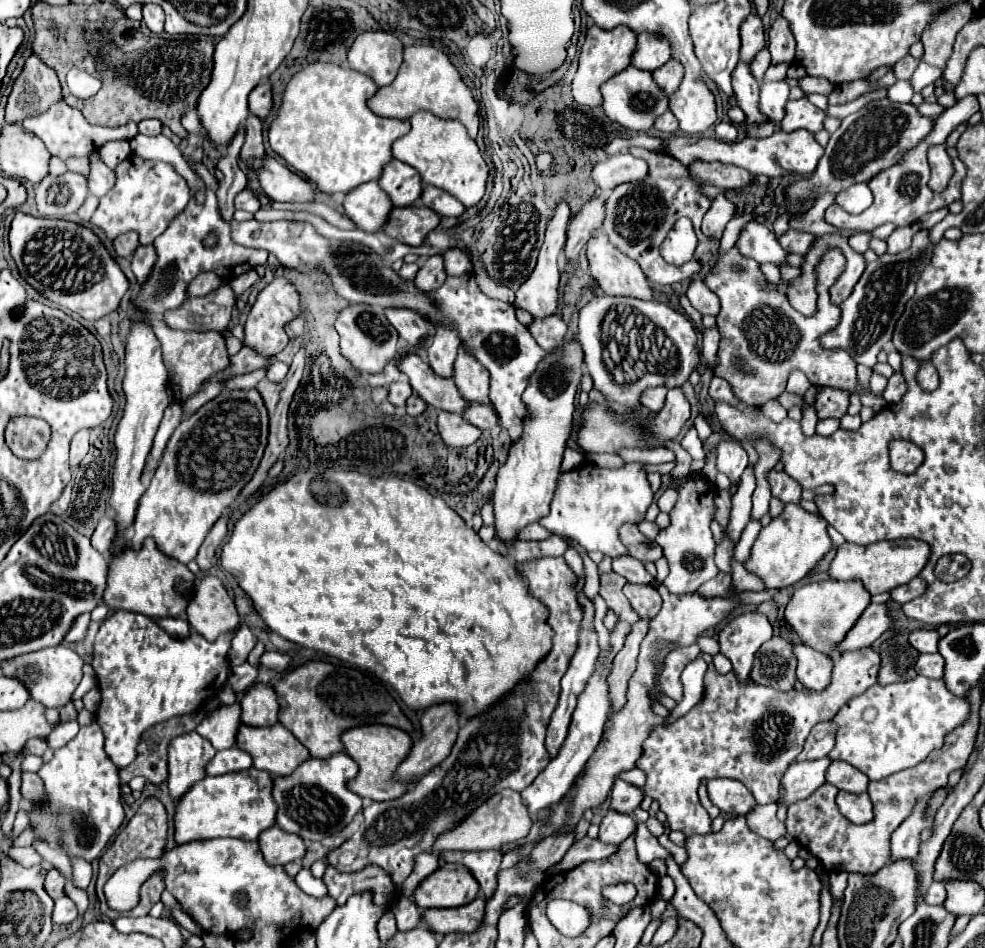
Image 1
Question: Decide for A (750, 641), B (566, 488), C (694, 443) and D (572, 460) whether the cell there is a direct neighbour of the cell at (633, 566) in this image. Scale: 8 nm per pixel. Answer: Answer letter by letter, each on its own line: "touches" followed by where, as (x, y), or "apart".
A: apart
B: touches (619, 556)
C: apart
D: apart

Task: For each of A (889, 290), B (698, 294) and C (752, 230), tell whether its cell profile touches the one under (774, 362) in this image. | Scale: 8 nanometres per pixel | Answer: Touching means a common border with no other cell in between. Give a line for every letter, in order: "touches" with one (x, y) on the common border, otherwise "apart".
A: touches (838, 348)
B: touches (714, 293)
C: touches (746, 256)

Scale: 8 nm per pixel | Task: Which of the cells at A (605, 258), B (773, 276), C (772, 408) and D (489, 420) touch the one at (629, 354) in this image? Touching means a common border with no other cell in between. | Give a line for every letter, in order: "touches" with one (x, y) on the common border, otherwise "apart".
A: touches (626, 295)
B: apart
C: apart
D: apart

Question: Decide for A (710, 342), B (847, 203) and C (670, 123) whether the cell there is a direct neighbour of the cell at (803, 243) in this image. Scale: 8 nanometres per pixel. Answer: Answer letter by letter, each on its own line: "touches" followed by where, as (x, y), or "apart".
A: apart
B: apart
C: apart

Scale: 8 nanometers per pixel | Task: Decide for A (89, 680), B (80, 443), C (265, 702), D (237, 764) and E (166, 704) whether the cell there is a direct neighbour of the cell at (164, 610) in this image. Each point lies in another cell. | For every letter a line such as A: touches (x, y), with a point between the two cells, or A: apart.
A: apart
B: apart
C: apart
D: apart
E: touches (135, 612)

